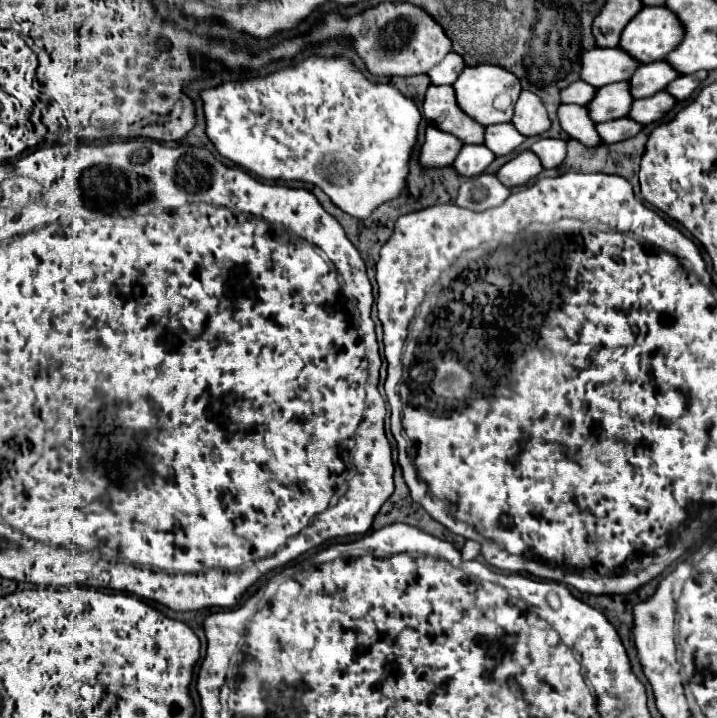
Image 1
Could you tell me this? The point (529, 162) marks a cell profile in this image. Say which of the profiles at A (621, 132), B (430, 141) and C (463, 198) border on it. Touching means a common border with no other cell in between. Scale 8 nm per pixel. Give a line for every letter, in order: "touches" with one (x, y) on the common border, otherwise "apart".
A: apart
B: apart
C: touches (502, 182)

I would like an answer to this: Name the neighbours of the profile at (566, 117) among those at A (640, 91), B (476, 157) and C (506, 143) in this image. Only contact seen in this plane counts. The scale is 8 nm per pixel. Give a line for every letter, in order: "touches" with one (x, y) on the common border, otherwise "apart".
A: apart
B: apart
C: apart

